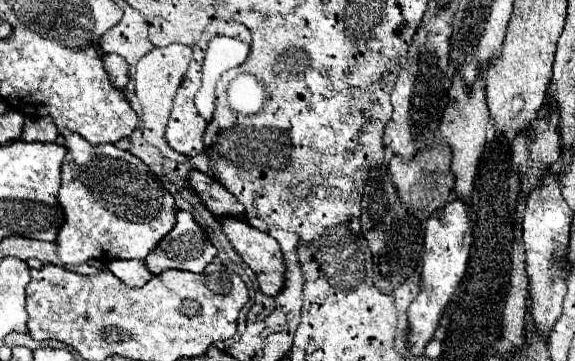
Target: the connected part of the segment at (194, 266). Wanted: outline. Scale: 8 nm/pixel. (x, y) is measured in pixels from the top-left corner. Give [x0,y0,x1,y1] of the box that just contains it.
[145,210,217,274]

